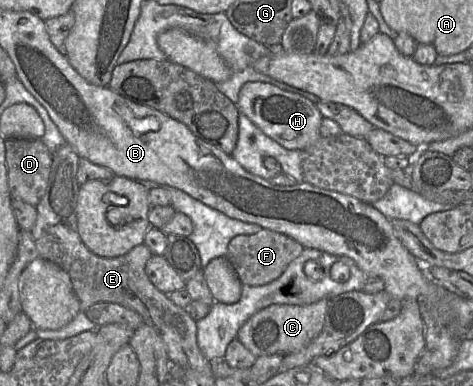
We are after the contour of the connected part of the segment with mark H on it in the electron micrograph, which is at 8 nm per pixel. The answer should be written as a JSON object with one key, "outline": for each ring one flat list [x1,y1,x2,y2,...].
{"outline":[[248,82,239,92,236,104,240,113,246,115,265,135,290,150,304,151,321,136,323,116,316,104,309,99,287,92,264,82]]}

